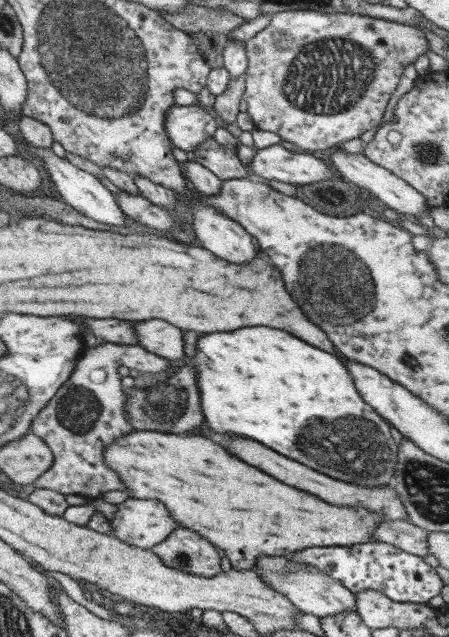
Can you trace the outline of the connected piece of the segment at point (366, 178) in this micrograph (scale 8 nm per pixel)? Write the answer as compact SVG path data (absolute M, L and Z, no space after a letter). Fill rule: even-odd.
M338 148L335 152L330 153L329 162L335 168L336 174L374 195L386 207L393 209L402 216L414 219L423 211L429 211L430 207L426 204L422 194L419 194L412 186L409 186L404 180L397 178L392 172L385 170L372 163L368 158L365 158L361 153L351 154Z

